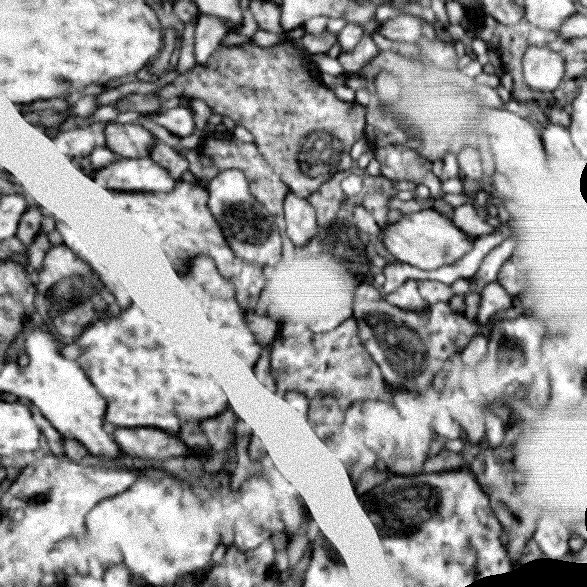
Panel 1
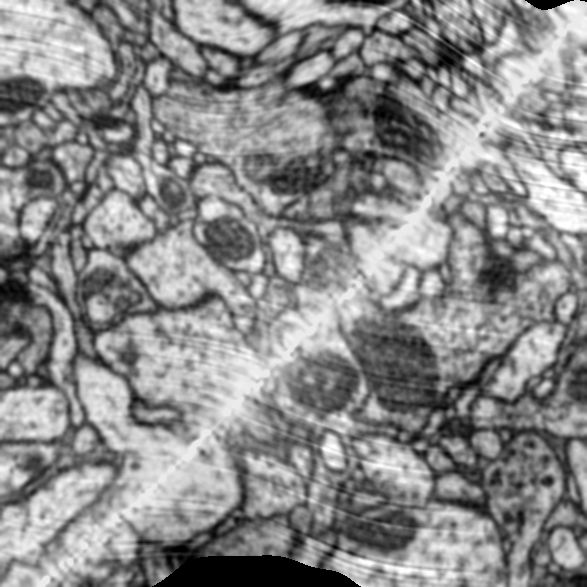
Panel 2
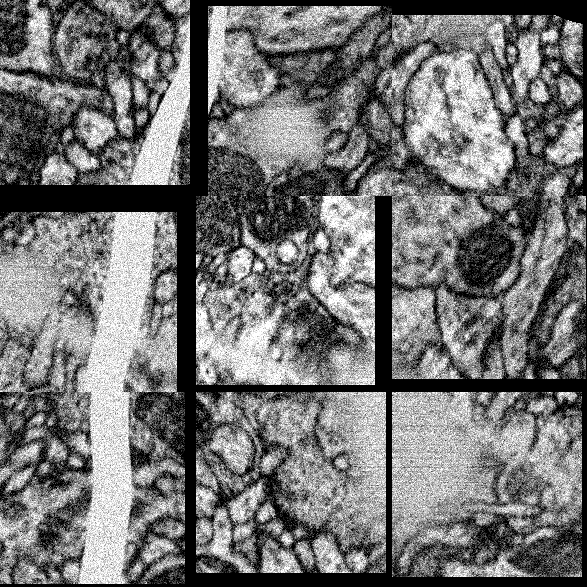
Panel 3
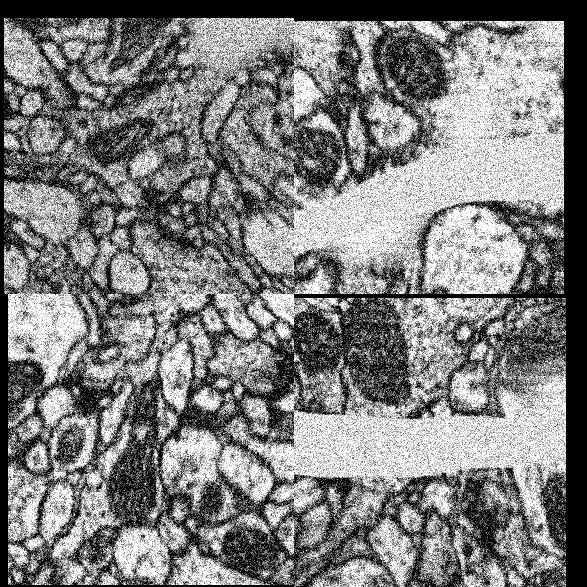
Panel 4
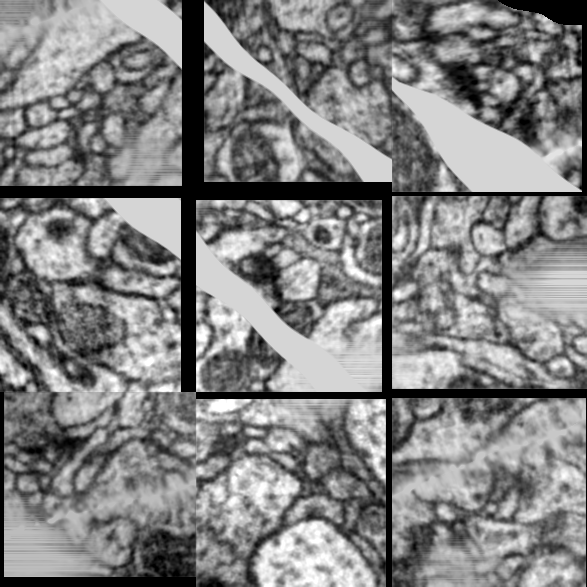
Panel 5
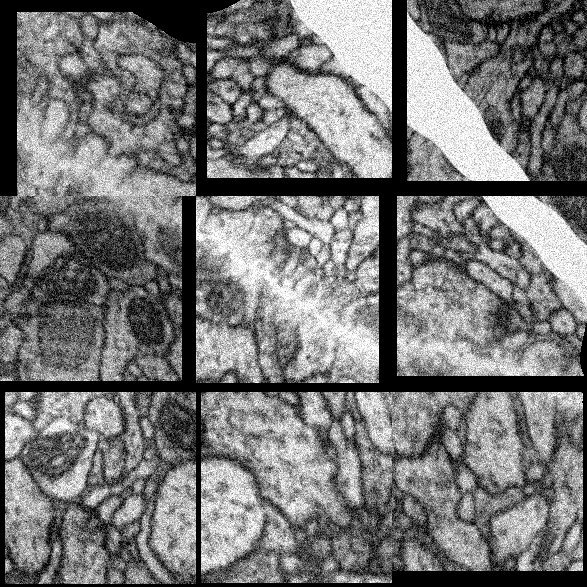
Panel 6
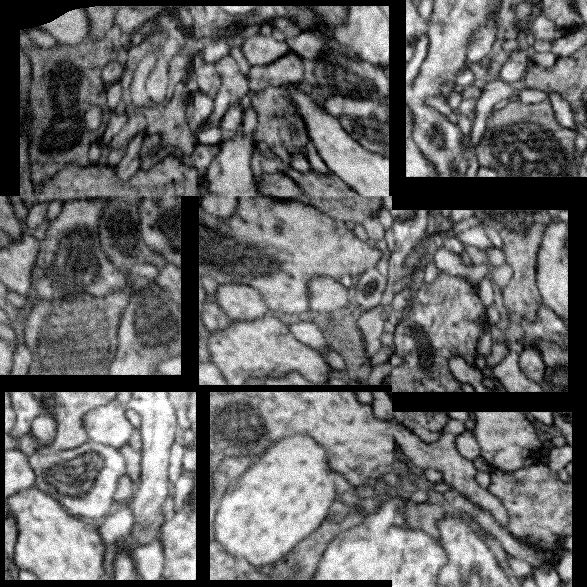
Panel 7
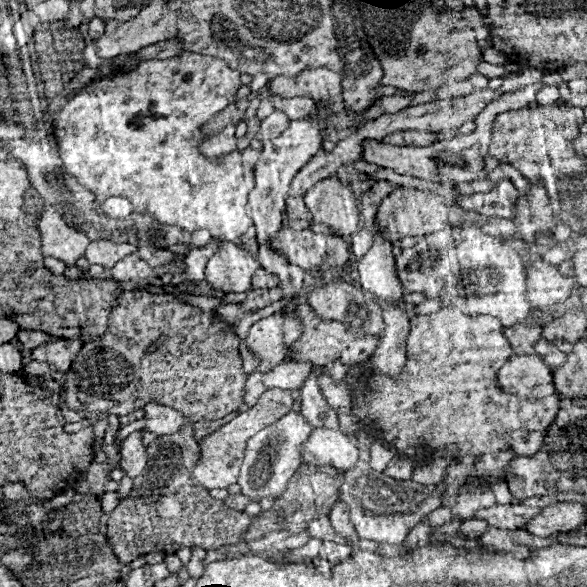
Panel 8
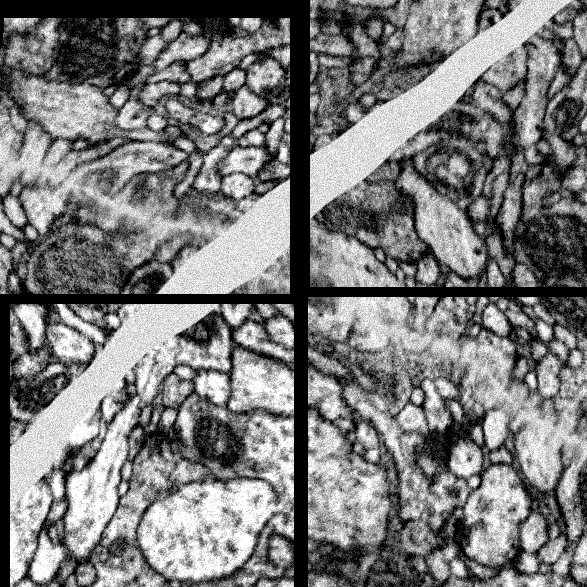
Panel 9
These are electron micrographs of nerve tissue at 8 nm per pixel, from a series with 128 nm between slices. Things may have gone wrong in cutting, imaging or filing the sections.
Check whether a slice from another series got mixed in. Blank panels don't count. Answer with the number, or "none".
8

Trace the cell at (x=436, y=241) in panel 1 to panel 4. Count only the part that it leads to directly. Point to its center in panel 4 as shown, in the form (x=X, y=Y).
(x=51, y=210)

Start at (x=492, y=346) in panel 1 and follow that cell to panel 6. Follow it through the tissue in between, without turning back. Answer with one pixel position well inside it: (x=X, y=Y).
(x=494, y=447)

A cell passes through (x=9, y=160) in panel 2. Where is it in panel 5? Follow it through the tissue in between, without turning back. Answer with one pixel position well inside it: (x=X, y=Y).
(x=563, y=367)

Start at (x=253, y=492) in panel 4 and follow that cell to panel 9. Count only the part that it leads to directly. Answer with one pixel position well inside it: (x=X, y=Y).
(x=237, y=186)

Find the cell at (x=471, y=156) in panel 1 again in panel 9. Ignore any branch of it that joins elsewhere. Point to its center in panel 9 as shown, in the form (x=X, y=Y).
(x=524, y=280)

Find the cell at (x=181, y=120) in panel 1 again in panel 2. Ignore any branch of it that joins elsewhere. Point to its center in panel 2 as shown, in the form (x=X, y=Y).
(x=160, y=150)

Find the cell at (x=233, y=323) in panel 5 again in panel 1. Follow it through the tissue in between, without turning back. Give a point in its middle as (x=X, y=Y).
(x=126, y=141)

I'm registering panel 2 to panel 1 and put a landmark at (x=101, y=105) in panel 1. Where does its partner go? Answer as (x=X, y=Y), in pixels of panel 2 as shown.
(x=75, y=121)

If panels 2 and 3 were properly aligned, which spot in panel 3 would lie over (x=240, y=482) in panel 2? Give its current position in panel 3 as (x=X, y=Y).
(x=412, y=99)

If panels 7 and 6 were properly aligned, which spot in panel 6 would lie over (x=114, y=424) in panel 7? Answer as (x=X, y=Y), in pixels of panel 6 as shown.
(x=99, y=411)

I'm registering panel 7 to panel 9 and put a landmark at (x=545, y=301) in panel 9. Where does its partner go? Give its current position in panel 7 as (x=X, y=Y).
(x=486, y=218)

